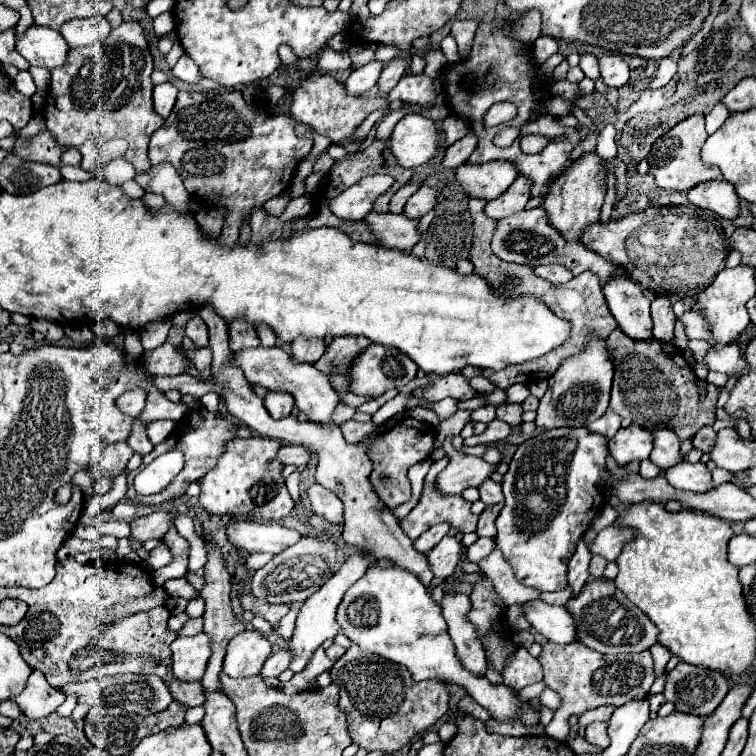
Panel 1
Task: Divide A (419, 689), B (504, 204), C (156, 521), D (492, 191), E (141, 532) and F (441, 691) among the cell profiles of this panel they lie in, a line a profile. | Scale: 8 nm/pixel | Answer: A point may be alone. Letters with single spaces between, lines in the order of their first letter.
A F
B
C E
D

